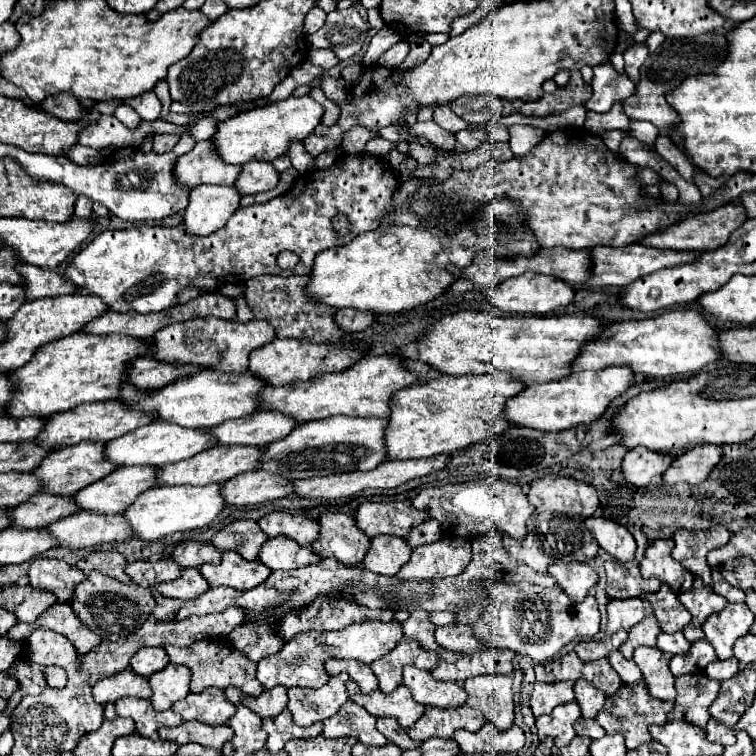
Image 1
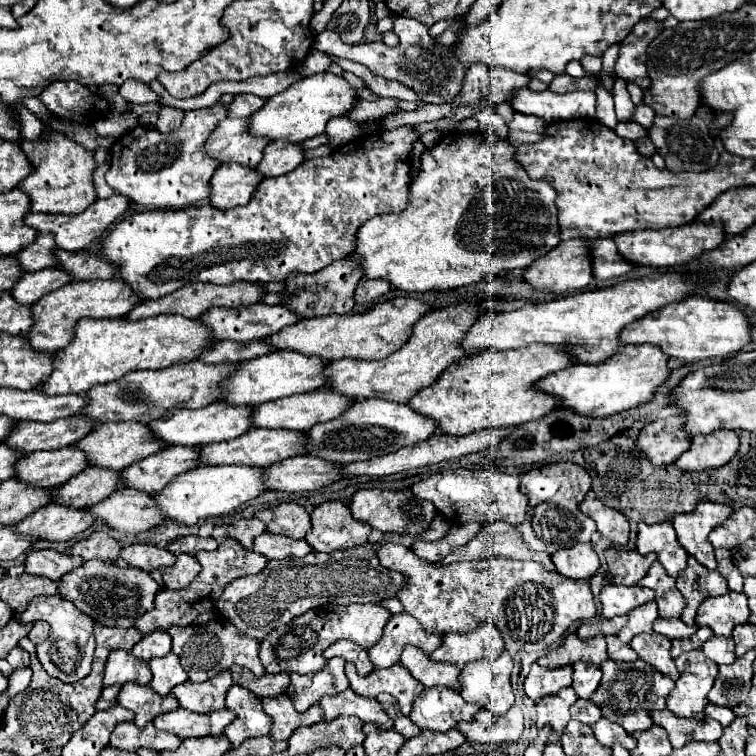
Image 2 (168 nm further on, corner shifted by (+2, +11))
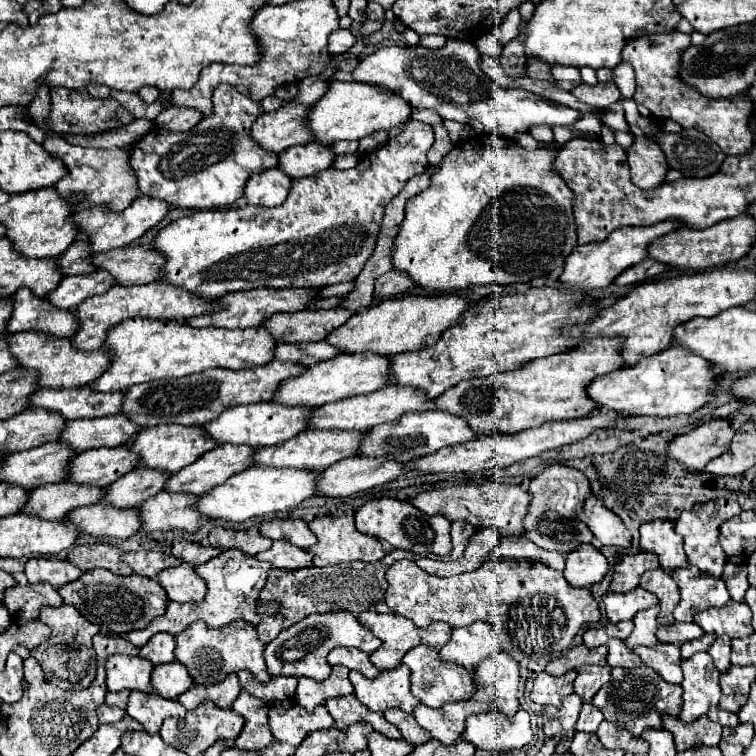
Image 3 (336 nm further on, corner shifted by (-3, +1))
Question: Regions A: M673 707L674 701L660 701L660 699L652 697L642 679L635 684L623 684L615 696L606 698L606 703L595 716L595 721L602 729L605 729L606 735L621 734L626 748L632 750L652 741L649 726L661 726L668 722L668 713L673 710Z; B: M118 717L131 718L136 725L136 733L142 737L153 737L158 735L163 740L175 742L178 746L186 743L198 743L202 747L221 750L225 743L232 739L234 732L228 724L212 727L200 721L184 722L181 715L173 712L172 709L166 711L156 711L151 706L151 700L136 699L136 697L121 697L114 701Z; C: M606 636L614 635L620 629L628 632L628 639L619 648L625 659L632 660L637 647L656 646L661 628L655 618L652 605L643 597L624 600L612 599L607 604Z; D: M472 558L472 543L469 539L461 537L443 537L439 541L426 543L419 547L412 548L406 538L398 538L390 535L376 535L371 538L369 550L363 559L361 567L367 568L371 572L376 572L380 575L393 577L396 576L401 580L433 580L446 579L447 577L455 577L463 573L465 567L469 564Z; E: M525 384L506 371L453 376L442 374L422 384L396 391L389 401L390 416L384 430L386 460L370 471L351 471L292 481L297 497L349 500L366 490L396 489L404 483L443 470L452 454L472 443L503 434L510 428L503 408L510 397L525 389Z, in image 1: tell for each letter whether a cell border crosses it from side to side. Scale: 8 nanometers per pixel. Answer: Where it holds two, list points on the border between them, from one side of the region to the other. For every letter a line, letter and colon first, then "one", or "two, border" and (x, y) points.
A: one
B: two, border (184, 722), (178, 725), (163, 726), (157, 734)
C: two, border (653, 614), (645, 616), (628, 632)
D: two, border (412, 548), (408, 561), (396, 575)
E: two, border (450, 455), (442, 453), (420, 458), (386, 459)

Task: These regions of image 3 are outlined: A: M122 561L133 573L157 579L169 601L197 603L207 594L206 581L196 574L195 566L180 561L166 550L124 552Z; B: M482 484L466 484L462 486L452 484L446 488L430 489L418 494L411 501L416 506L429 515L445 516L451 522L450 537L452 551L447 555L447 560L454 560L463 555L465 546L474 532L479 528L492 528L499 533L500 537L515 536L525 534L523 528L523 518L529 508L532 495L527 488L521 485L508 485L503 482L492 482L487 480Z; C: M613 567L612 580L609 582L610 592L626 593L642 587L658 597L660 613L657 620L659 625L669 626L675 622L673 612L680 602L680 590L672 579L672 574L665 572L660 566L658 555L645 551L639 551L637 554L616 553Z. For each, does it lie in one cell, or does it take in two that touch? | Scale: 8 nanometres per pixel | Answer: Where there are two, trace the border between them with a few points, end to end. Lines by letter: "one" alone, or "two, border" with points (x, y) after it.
A: two, border (182, 563), (162, 569), (157, 574), (157, 578)
B: two, border (451, 523), (457, 520), (464, 520), (477, 528)
C: two, border (660, 567), (647, 570), (640, 577), (640, 586)

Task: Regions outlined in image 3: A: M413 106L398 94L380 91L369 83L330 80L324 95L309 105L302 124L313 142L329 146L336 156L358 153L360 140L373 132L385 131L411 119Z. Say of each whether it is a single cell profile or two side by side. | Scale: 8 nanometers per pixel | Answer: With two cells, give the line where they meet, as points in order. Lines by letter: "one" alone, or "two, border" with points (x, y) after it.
A: two, border (358, 141), (342, 139), (328, 145)

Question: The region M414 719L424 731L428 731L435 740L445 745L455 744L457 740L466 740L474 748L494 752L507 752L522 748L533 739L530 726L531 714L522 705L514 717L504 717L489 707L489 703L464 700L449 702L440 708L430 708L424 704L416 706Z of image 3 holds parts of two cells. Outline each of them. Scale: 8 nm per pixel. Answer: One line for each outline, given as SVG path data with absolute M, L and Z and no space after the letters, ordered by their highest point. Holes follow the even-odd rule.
M464 700L449 702L440 708L430 708L424 704L416 706L414 719L424 731L428 731L435 740L445 745L461 740L470 715L487 712L489 703Z
M522 705L514 717L504 717L496 710L470 715L461 739L474 748L507 752L522 748L533 739L531 714Z

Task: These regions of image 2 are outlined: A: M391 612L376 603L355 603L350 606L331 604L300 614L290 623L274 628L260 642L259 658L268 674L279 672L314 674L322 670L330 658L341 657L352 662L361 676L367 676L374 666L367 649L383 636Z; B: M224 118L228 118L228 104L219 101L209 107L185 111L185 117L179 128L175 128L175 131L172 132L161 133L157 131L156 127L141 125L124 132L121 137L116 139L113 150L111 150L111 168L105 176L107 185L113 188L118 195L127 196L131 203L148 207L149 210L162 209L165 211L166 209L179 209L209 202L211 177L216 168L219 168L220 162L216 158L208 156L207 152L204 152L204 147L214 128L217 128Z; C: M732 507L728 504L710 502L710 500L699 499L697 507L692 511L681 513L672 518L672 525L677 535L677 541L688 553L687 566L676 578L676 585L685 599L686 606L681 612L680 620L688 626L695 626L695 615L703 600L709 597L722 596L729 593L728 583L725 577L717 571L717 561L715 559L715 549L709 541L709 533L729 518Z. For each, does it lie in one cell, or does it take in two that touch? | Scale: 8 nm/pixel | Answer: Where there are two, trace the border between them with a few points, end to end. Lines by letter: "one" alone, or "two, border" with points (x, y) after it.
A: two, border (366, 650), (355, 641), (339, 638), (322, 652), (322, 655), (327, 660)
B: one
C: two, border (688, 555), (694, 557), (703, 566), (715, 569)

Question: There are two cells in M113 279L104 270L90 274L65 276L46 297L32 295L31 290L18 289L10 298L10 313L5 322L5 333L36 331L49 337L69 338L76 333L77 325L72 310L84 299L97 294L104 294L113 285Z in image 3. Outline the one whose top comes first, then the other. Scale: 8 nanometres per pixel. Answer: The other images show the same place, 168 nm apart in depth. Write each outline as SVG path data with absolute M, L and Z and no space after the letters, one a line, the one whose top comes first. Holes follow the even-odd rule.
M97 269L90 274L63 277L45 298L56 308L72 311L84 299L104 294L113 284L113 279L108 273Z
M18 289L11 296L5 333L36 331L49 337L70 339L76 330L72 312L52 306L45 297L32 295L27 289Z

